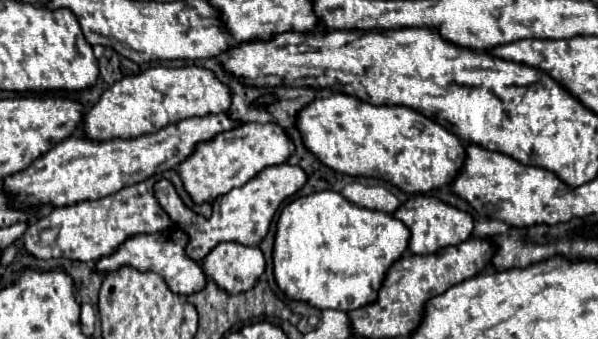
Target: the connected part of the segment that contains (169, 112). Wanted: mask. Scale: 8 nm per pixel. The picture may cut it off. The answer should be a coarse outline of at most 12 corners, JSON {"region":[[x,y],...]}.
{"region":[[151,67],[85,115],[91,139],[129,139],[227,111],[205,67]]}

